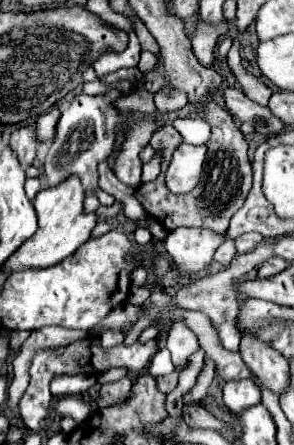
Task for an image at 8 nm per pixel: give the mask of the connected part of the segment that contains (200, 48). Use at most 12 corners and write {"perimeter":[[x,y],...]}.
{"perimeter":[[226,18],[220,26],[196,22],[192,48],[202,64],[214,64],[214,48],[230,32]]}

